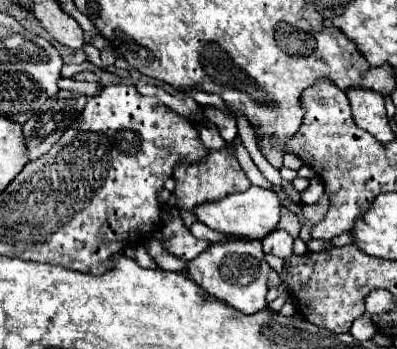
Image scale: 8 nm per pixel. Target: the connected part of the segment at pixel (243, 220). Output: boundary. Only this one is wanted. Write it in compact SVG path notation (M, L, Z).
M251 185L243 193L233 193L217 201L207 201L197 207L193 207L193 215L199 223L205 223L207 227L225 233L225 235L247 235L251 239L263 239L267 233L271 233L279 223L279 211L281 211L279 197L263 187Z

